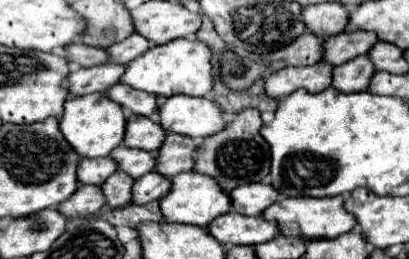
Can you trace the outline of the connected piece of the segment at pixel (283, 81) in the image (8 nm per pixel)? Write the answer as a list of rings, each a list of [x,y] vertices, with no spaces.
[[[319,61],[309,67],[283,67],[265,79],[265,91],[269,97],[281,99],[295,89],[307,89],[319,93],[331,85],[333,67],[327,61]]]

